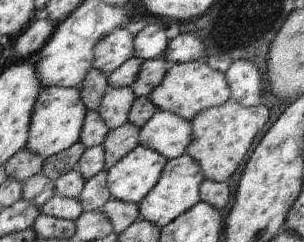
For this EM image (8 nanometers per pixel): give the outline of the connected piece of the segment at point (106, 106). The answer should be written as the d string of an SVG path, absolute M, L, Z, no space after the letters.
M130 86L124 88L109 87L108 92L100 101L99 109L97 109L103 123L110 130L121 127L128 121L128 113L135 98Z

